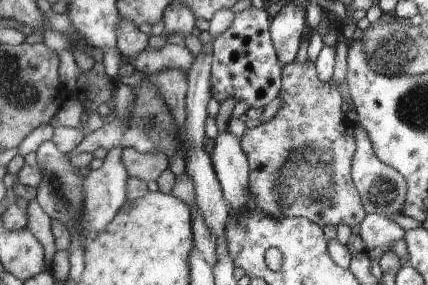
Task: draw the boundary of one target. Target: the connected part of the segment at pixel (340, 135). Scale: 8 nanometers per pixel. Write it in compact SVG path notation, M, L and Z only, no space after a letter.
M307 59L304 64L294 61L283 66L279 97L284 101L276 116L257 127L246 128L239 138L250 167L250 192L258 208L268 216L307 218L323 227L347 224L352 228L360 224L366 212L351 177L351 164L356 152L355 126L342 112L344 99L339 88L322 82L314 63Z

